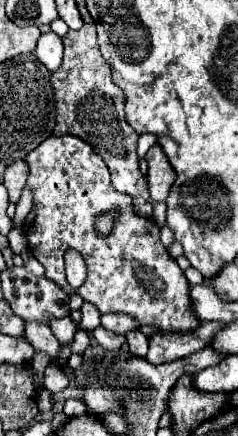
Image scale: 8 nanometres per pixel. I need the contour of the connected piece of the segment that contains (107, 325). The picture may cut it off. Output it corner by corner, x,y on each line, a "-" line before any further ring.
104,314
102,320
100,320
100,326
104,330
110,330
110,332
116,334
116,324
120,324
120,322
136,322
136,320
132,320
126,314

